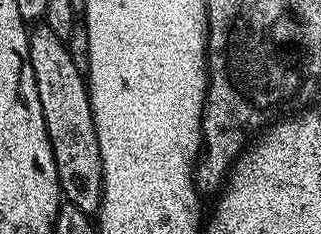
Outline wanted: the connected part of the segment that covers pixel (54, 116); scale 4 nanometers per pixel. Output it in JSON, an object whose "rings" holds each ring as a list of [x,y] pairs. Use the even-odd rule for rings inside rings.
{"rings":[[[45,23],[29,30],[30,62],[36,75],[36,91],[44,111],[44,123],[56,159],[62,196],[71,205],[87,211],[97,210],[102,202],[102,160],[96,139],[96,123],[90,106],[90,91],[83,70],[76,67],[75,54],[67,42]]]}

